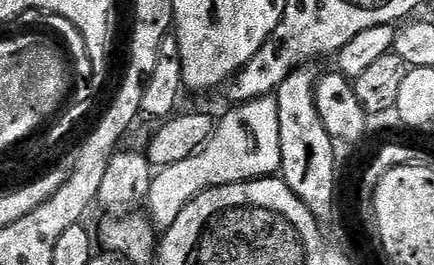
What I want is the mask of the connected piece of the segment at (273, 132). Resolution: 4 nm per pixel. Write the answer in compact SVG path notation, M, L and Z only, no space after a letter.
M275 97L255 98L233 105L231 109L221 122L219 119L215 123L212 135L198 153L153 173L146 201L146 214L157 231L170 229L182 208L186 208L186 204L190 204L212 186L271 178L279 171L280 137Z

